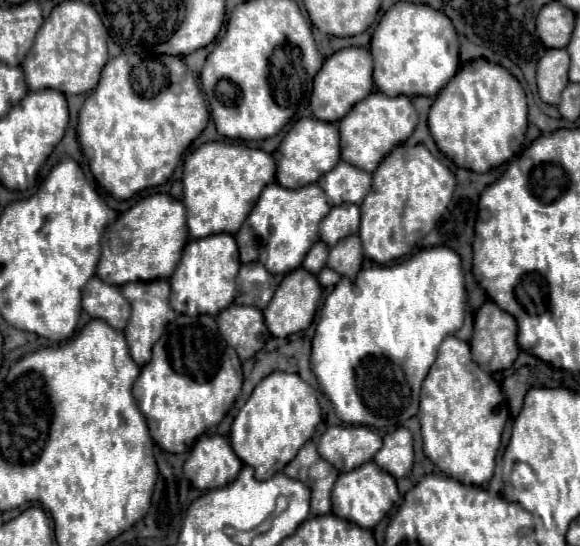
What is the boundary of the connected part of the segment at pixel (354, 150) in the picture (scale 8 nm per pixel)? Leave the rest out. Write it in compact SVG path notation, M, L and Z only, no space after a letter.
M374 91L370 97L354 105L342 121L338 121L342 159L350 161L350 165L358 165L358 169L366 169L366 173L372 173L390 149L404 143L412 135L416 123L418 113L410 97L386 97L384 93Z

